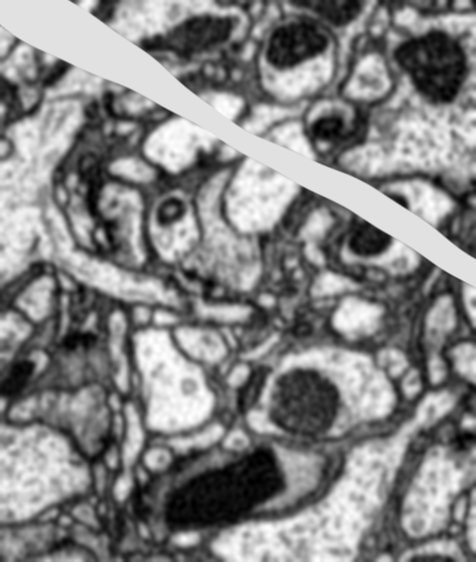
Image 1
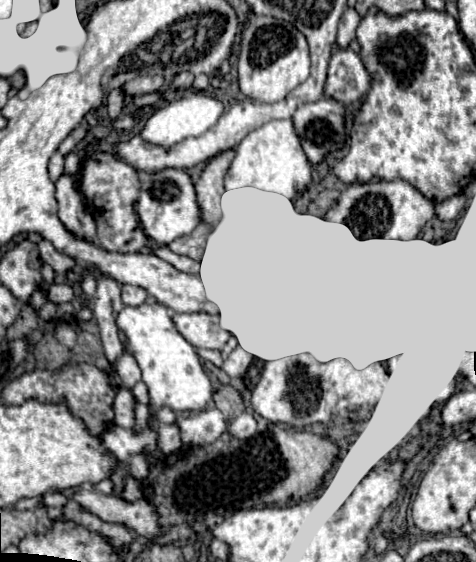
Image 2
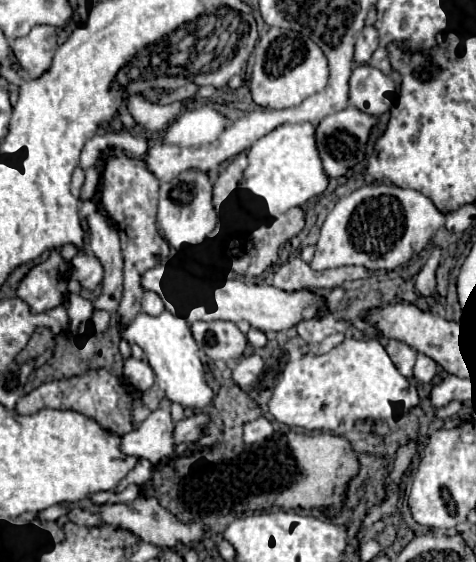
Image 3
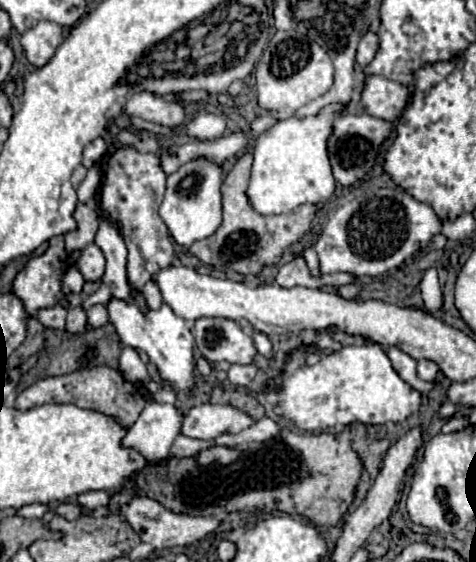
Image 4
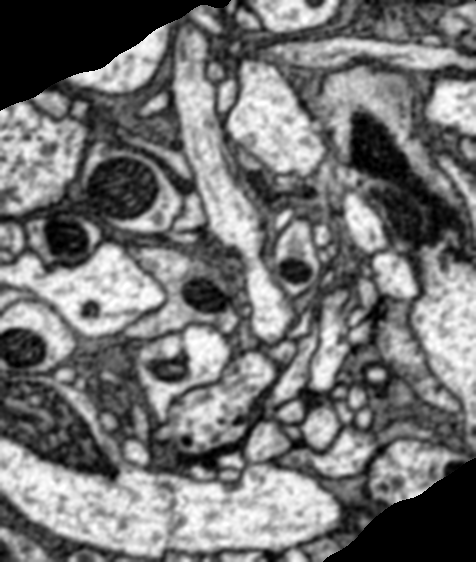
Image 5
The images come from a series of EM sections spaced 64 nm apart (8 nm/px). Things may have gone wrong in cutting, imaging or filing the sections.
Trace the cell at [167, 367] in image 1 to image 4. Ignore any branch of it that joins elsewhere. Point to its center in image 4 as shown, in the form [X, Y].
[167, 340]

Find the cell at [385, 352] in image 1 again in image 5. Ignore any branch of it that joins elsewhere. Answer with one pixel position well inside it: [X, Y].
[227, 93]

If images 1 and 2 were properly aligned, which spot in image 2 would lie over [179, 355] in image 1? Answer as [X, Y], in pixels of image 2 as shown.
[174, 337]

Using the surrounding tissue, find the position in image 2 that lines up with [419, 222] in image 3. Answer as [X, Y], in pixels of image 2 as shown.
[407, 215]

